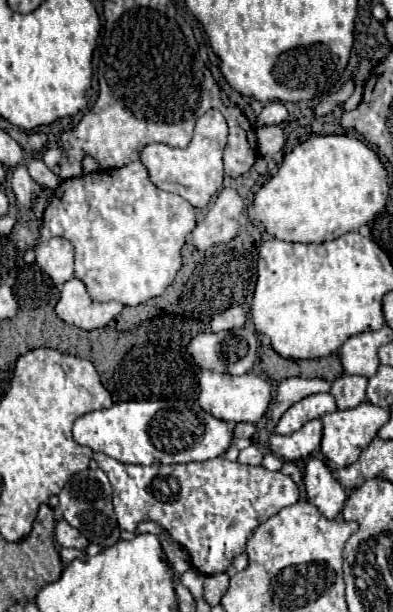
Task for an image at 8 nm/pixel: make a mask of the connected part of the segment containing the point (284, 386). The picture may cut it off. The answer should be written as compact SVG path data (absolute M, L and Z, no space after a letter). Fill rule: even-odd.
M288 378L278 384L276 400L272 406L270 420L278 422L280 416L298 400L316 394L316 392L330 392L330 382L326 380L306 380L306 378Z

